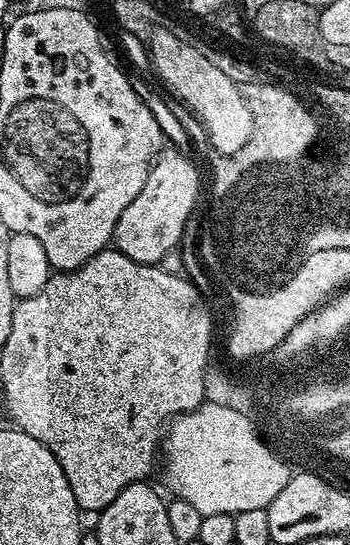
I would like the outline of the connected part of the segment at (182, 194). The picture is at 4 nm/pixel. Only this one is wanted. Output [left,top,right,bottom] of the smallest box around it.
[113,148,199,266]

